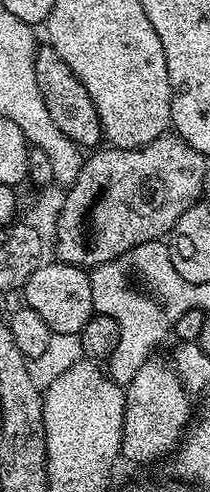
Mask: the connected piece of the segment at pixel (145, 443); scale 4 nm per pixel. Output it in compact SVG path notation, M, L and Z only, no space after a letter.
M151 360L144 364L124 388L123 442L120 451L123 459L136 464L152 462L164 452L175 449L192 418L191 399L184 389L183 380L173 367L156 363Z

